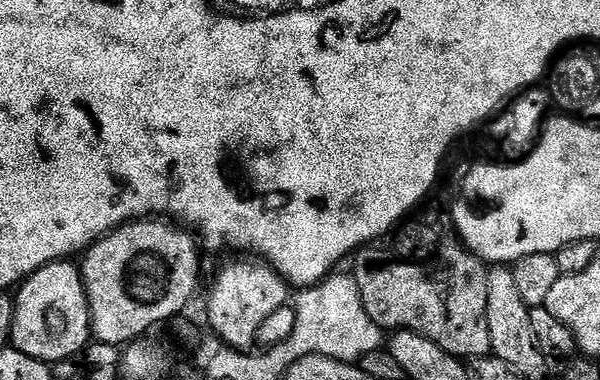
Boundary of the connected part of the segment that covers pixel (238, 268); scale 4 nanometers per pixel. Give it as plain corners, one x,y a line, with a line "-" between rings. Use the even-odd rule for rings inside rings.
232,258
216,276
208,292
208,324
221,336
230,348
248,350
253,347
256,335
264,323
283,306
289,303
290,285
277,274
272,265
259,258

